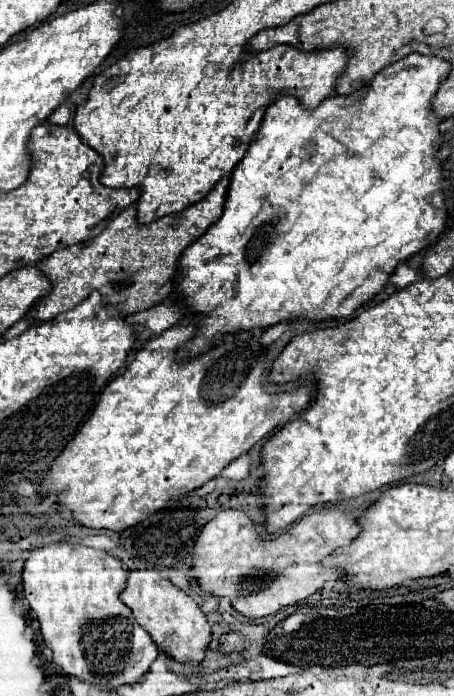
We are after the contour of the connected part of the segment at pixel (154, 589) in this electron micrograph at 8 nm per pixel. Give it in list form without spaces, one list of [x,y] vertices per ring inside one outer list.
[[[128,571],[128,583],[120,599],[130,607],[138,625],[156,641],[158,649],[180,663],[198,665],[204,659],[204,653],[210,645],[212,631],[206,621],[206,615],[200,611],[196,601],[172,585],[168,579],[162,579],[160,571]]]

